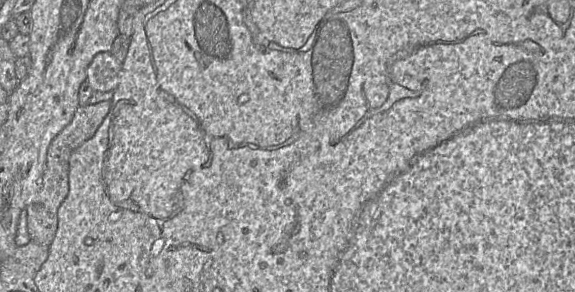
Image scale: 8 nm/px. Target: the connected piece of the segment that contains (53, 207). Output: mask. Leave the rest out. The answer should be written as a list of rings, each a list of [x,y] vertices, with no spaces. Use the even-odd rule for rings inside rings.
[[[111,101],[79,106],[72,121],[51,141],[46,157],[43,185],[34,199],[26,206],[27,229],[32,241],[49,247],[57,230],[57,211],[69,191],[69,159],[71,153],[92,138],[107,116]]]

